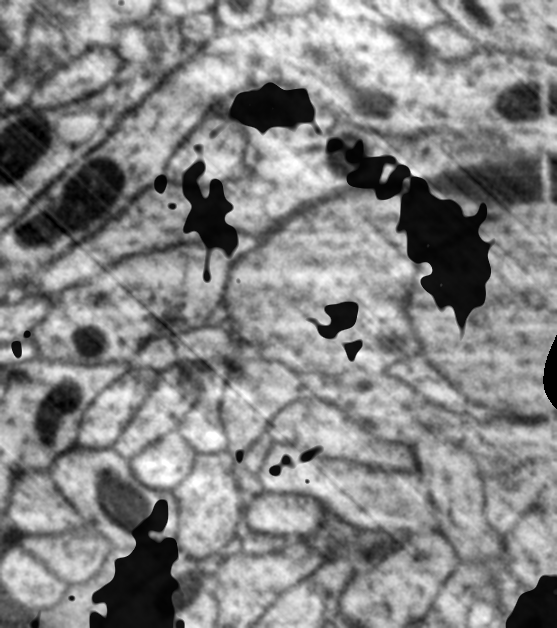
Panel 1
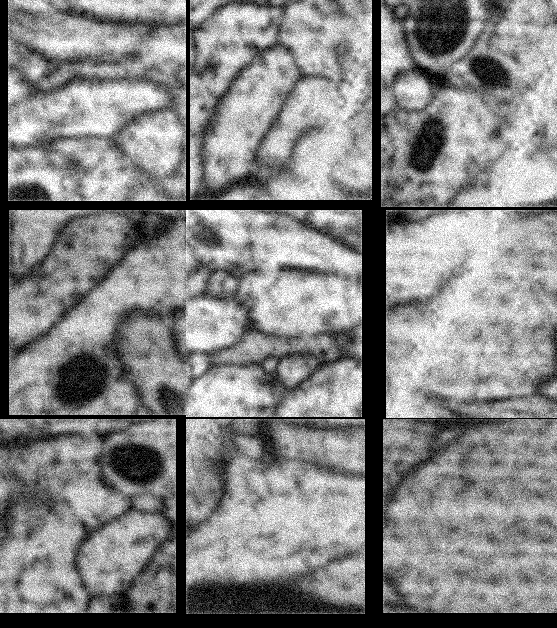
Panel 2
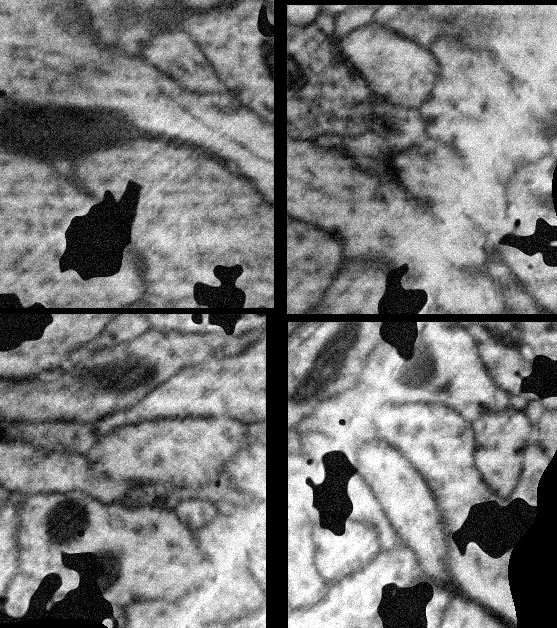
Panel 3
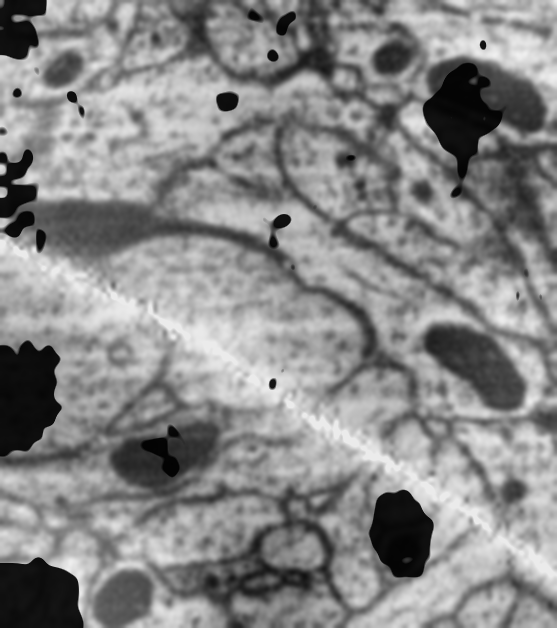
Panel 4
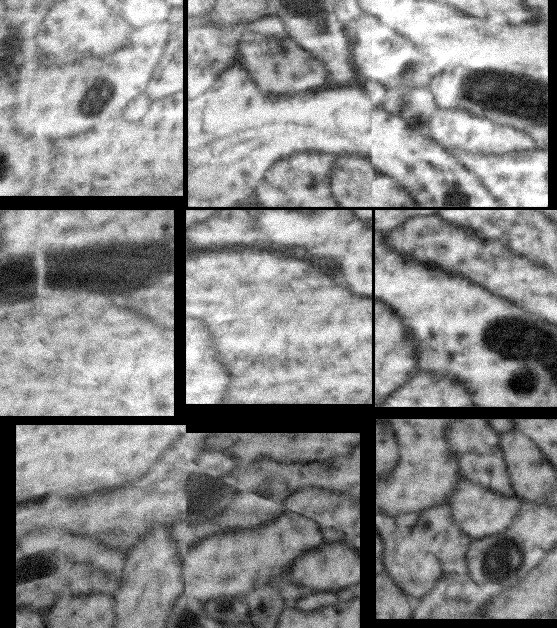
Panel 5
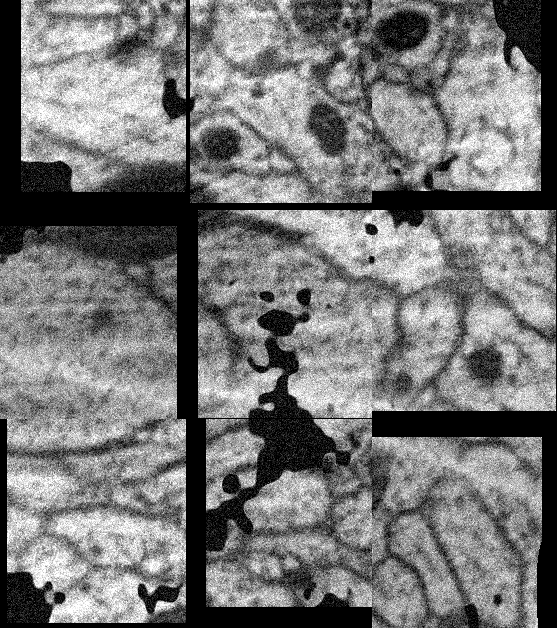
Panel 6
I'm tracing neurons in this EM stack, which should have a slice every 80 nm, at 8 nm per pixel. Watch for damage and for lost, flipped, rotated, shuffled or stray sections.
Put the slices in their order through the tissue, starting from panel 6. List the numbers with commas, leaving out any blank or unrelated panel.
6, 2, 3, 4, 5, 1

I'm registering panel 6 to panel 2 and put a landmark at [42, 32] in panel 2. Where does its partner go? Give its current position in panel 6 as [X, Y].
[153, 463]

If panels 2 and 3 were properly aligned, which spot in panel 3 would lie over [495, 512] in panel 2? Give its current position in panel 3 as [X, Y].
[27, 243]

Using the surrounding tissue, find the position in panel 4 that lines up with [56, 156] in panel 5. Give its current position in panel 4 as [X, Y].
[22, 122]

